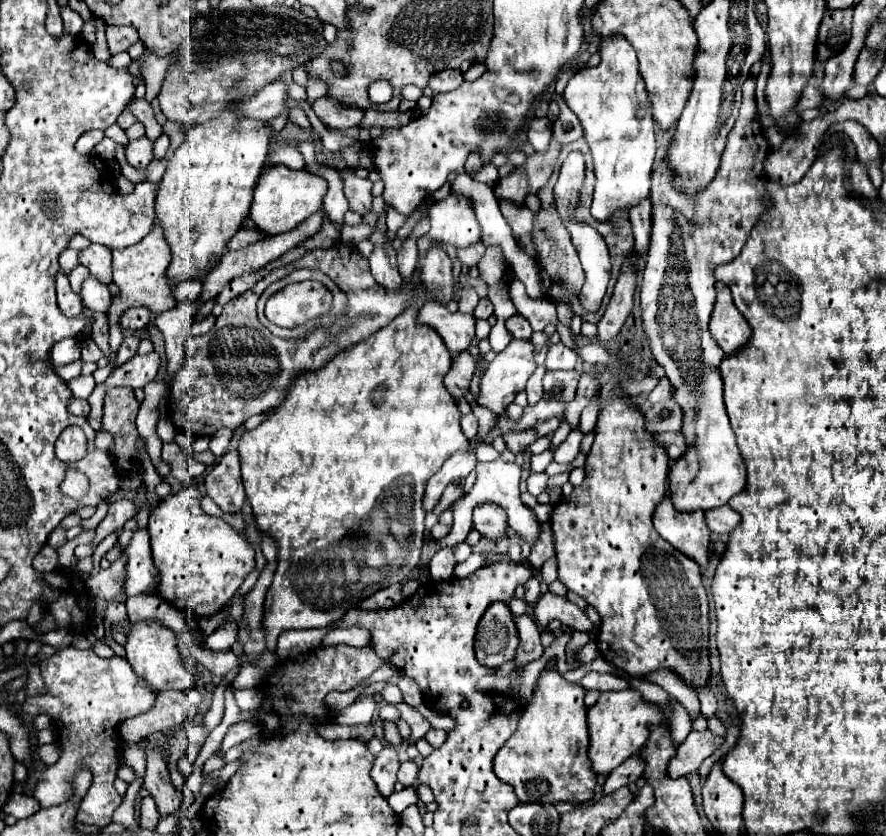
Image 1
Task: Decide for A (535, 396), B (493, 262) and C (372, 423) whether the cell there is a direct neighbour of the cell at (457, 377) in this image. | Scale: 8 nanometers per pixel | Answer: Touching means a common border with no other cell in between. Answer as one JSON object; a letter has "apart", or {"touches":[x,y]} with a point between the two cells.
{"A":"apart","B":"apart","C":{"touches":[444,377]}}

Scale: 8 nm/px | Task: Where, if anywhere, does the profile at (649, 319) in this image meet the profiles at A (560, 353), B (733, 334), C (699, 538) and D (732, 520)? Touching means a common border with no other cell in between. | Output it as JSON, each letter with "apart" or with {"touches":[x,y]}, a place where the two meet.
{"A":"apart","B":{"touches":[709,321]},"C":{"touches":[681,511]},"D":{"touches":[716,506]}}

